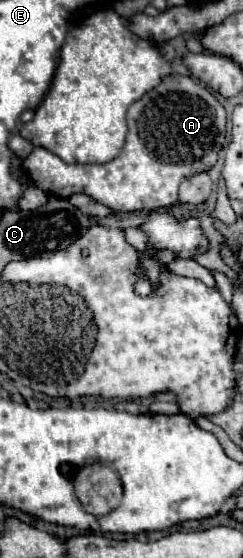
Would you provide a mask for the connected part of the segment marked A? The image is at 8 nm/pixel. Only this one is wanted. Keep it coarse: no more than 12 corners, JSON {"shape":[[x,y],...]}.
{"shape":[[170,74],[128,108],[122,152],[24,160],[46,194],[114,212],[178,202],[216,164],[226,110]]}

